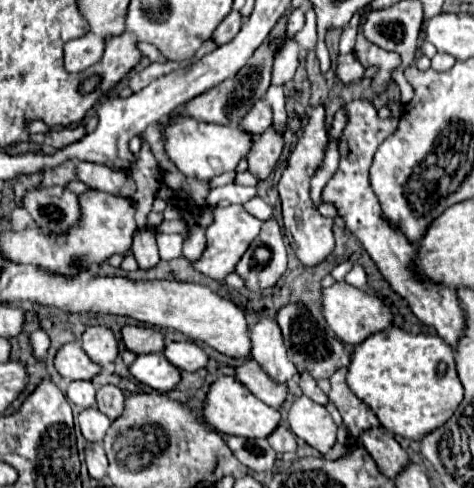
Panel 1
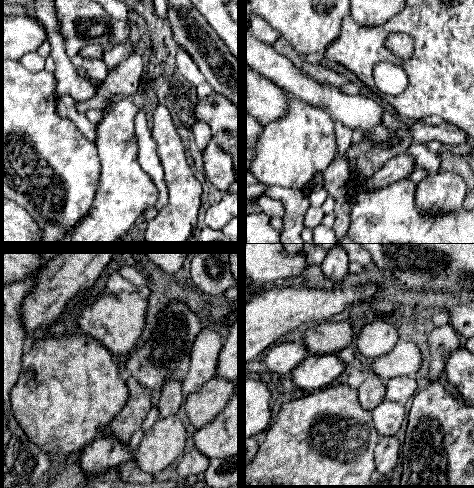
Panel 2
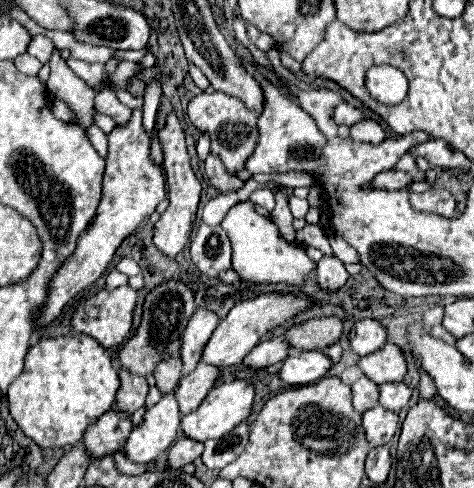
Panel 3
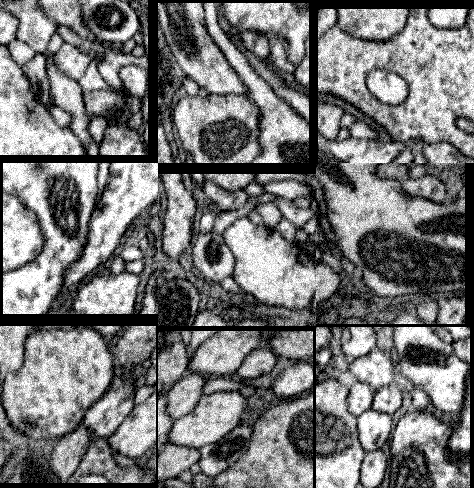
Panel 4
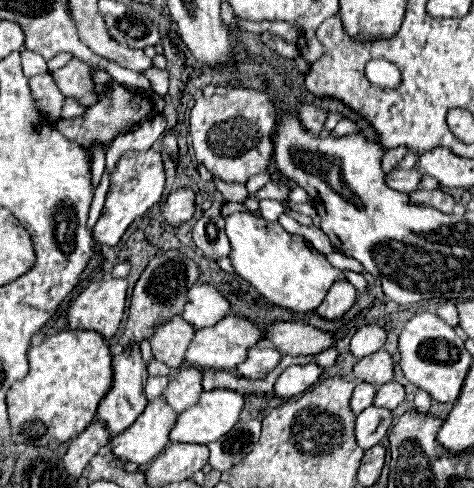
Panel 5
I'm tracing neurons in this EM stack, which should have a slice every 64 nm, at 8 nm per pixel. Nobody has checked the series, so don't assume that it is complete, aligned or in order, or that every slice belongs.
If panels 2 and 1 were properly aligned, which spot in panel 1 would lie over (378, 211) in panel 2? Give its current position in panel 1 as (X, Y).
(108, 213)

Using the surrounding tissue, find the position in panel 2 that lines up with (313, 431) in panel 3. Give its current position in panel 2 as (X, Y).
(326, 435)

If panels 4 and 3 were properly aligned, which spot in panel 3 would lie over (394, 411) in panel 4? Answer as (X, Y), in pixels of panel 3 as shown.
(400, 410)

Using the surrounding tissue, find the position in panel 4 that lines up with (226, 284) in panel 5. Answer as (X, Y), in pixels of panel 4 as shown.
(227, 300)

